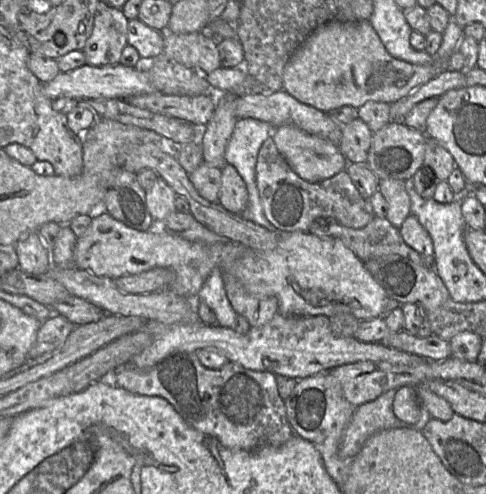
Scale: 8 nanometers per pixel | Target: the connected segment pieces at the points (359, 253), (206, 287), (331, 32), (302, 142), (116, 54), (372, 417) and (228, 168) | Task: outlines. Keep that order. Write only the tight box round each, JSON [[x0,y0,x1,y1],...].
[[308,216,434,268],[196,268,237,328],[282,20,445,113],[272,125,348,183],[82,1,128,66],[339,390,409,459],[218,163,248,216]]

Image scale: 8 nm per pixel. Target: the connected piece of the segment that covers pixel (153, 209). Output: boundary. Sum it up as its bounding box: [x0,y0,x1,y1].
[146,177,177,228]

